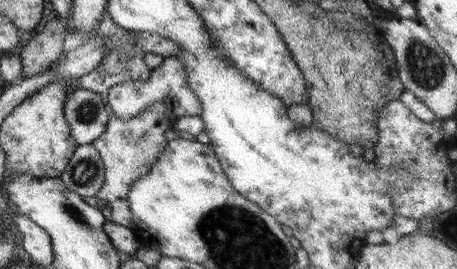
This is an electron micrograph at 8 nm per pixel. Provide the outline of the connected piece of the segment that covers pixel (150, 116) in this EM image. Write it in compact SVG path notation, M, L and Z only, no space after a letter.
M154 103L134 118L118 118L112 113L109 106L107 113L109 121L105 134L91 142L99 152L105 166L104 185L97 193L96 198L98 201L104 200L106 206L110 206L111 222L136 232L136 224L134 224L128 206L130 185L136 182L137 178L148 174L149 170L156 164L157 158L168 144L164 132L173 129L175 118L170 114L168 105L165 103Z

